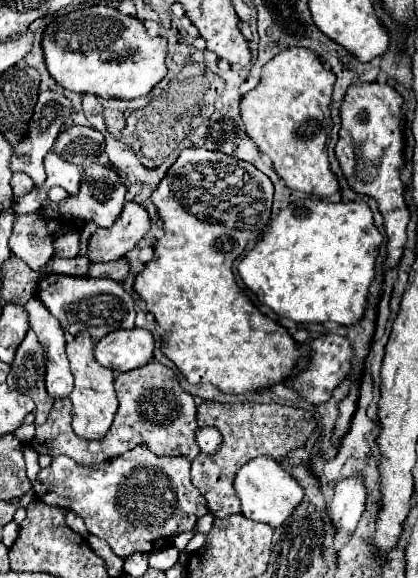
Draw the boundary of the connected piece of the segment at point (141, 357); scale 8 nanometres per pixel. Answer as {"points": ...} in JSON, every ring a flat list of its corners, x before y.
{"points":[[146,329,112,331,104,339,96,341,94,359,112,371,130,371,146,365,152,359,154,337]]}

